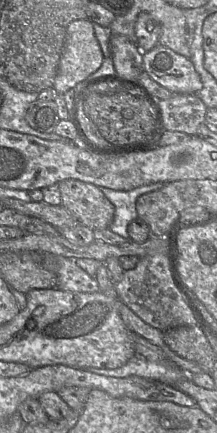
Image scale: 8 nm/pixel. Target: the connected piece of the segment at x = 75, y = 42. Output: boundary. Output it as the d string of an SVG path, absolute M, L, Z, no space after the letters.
M89 19L72 21L66 31L53 88L63 95L84 83L101 66L104 55Z

